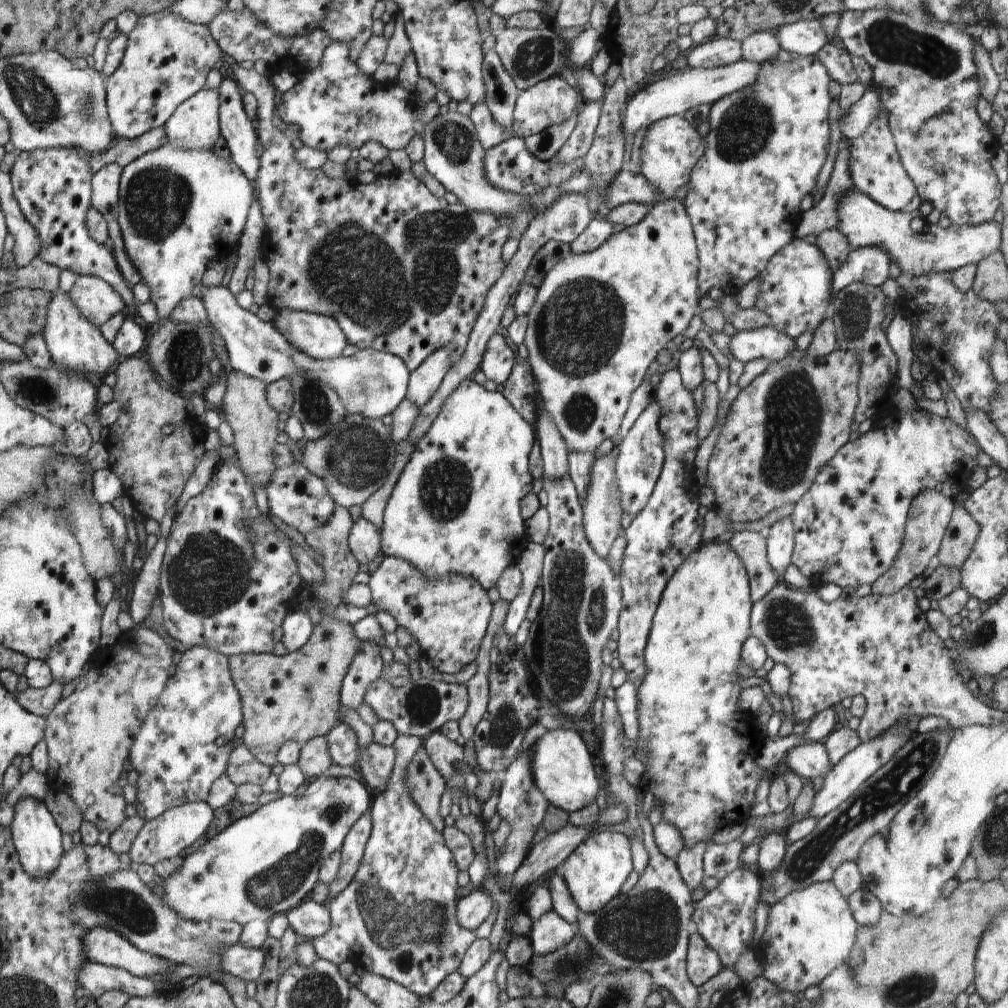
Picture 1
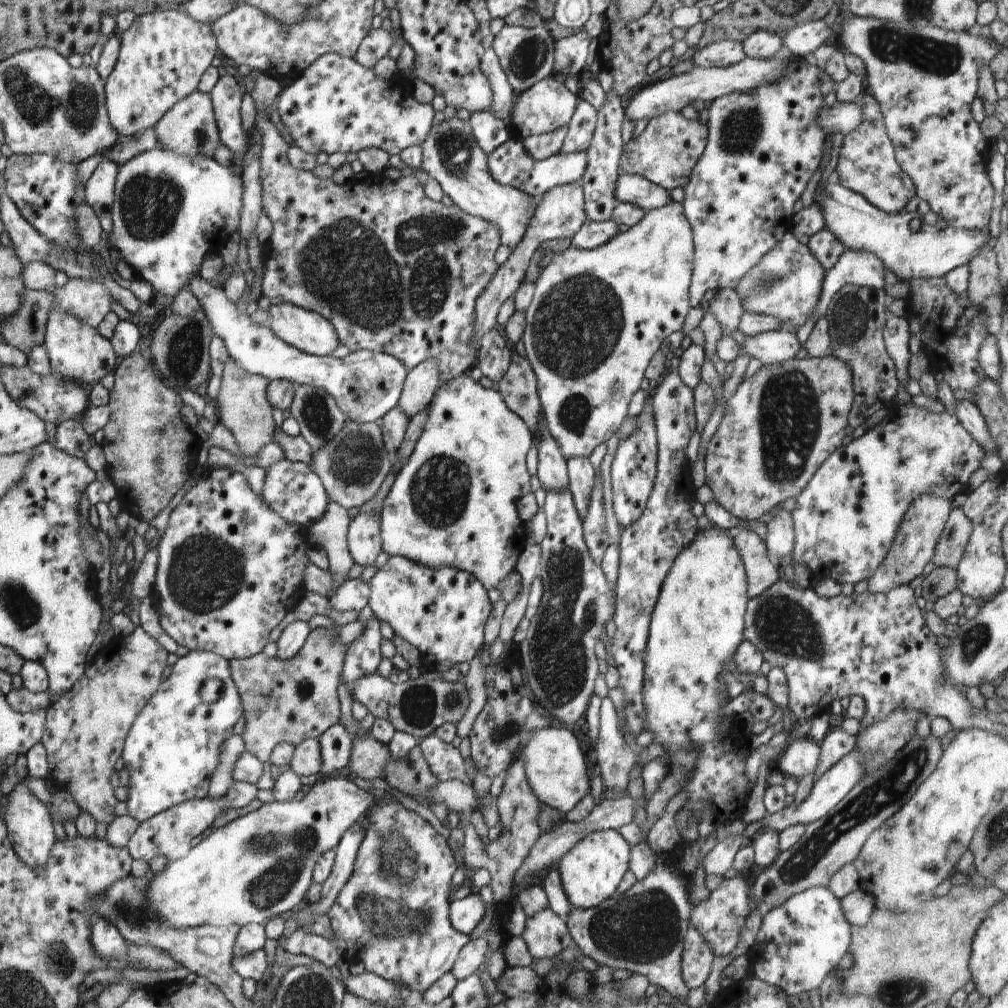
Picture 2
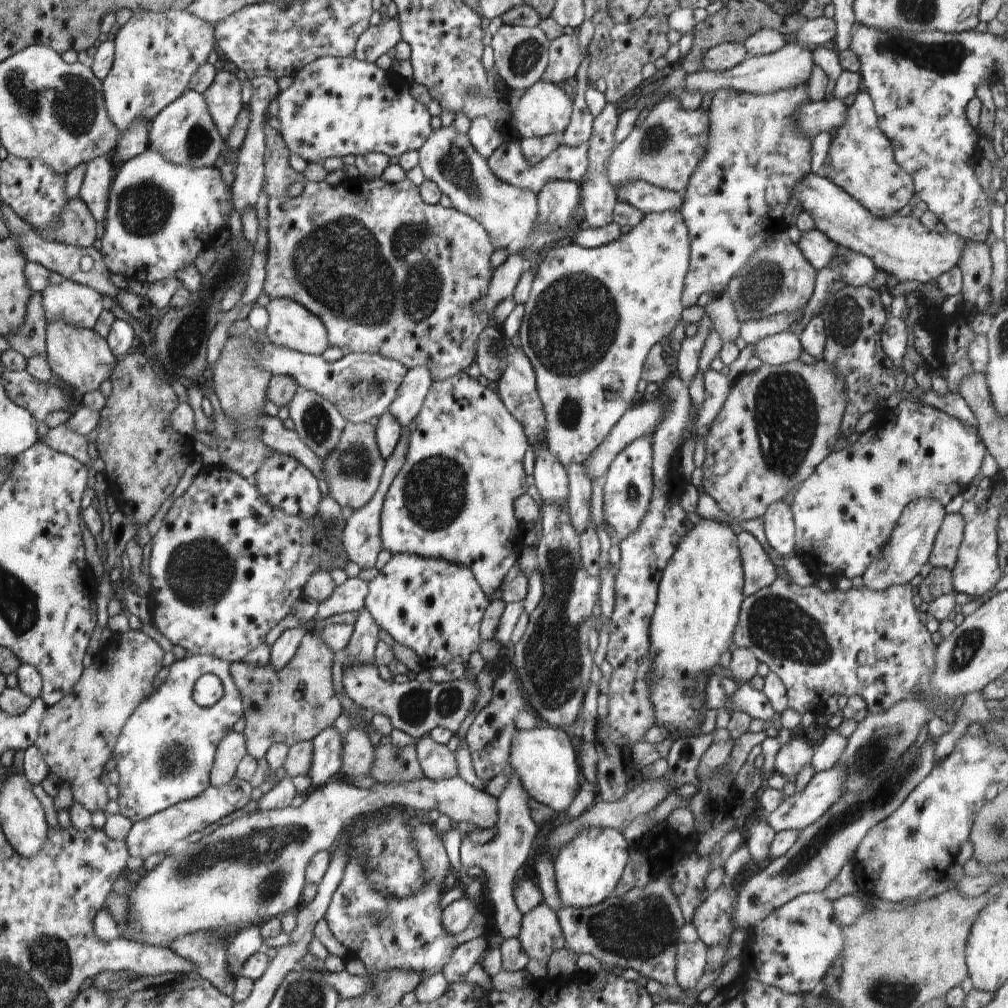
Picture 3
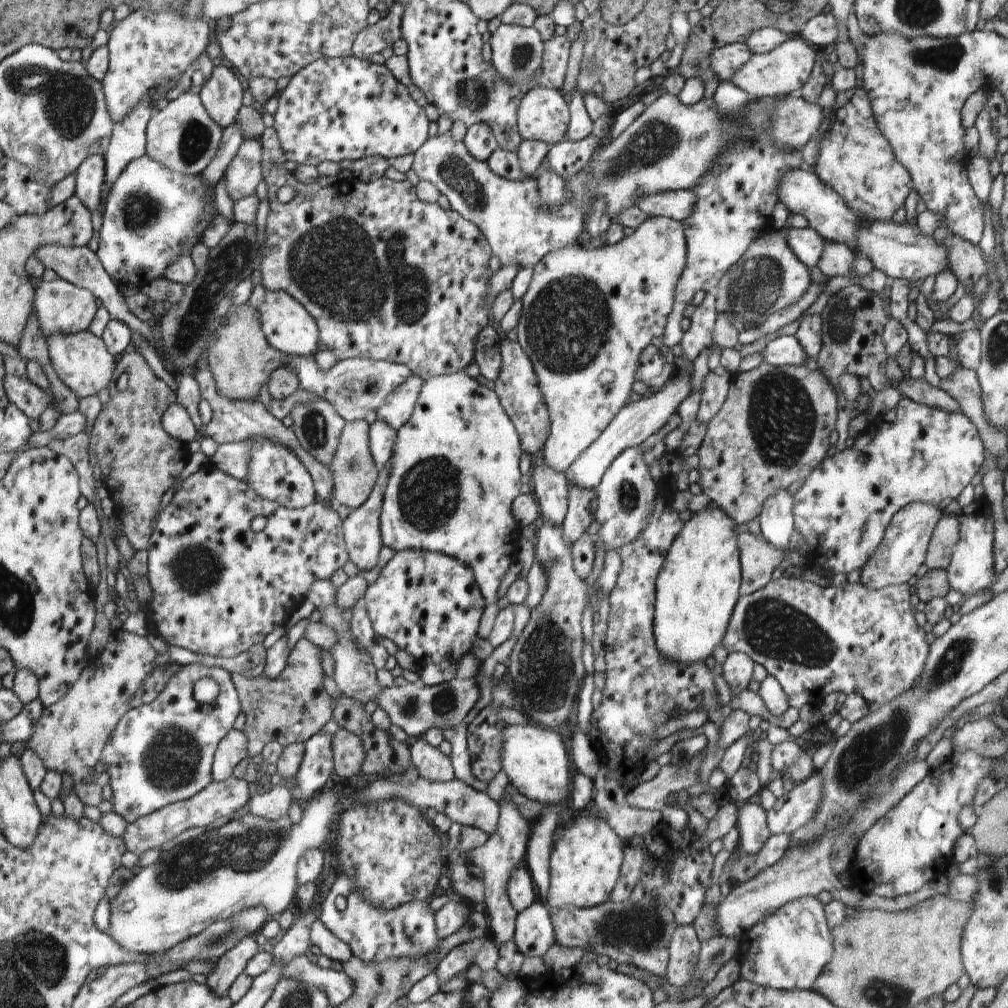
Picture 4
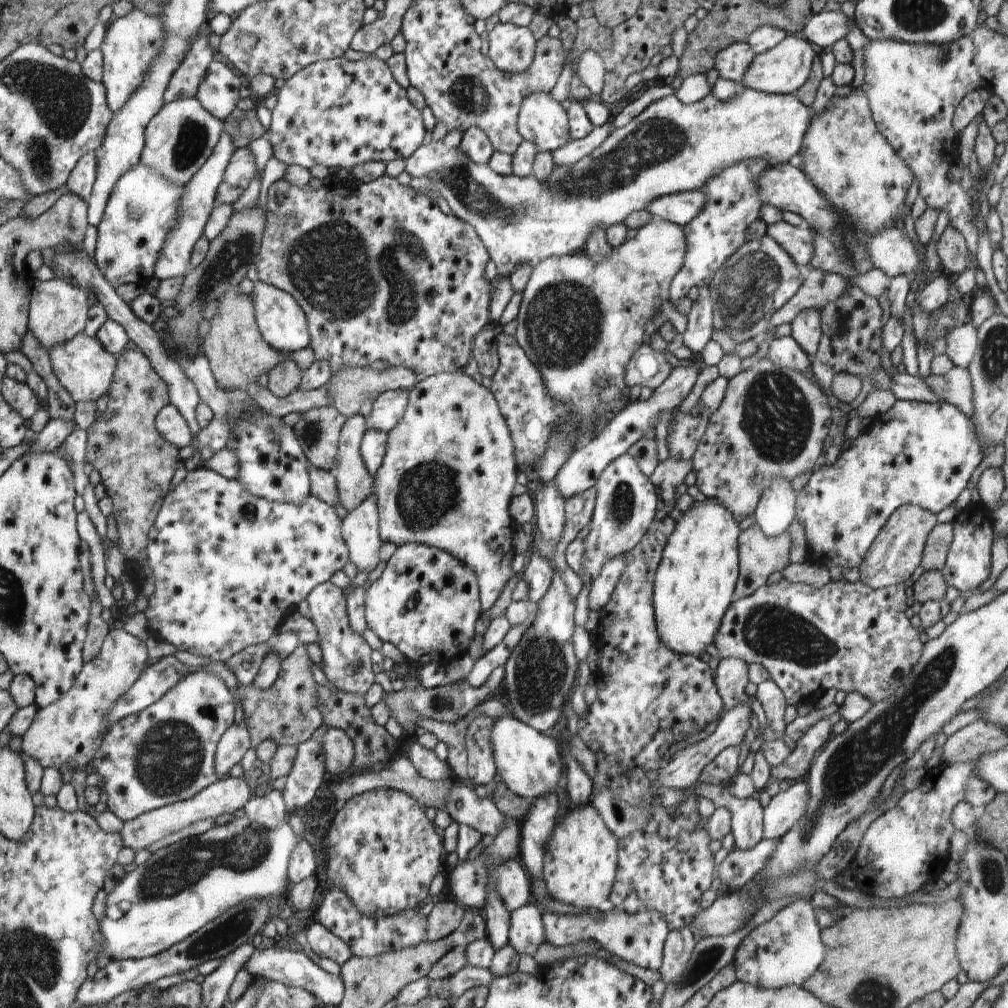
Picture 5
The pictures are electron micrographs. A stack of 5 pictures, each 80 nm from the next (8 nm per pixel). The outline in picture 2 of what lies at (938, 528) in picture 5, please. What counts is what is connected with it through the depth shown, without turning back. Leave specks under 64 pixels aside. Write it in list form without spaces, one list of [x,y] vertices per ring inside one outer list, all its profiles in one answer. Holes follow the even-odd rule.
[[[962,508],[951,510],[932,561],[935,567],[957,569],[972,534],[972,522]]]

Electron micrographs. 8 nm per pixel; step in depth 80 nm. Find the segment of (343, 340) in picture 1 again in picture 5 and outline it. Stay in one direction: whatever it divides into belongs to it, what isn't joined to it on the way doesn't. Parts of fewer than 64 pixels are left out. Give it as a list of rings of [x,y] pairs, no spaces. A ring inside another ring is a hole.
[[[258,281],[254,282],[254,289],[250,296],[252,303],[255,304],[255,316],[259,330],[271,347],[282,352],[295,352],[311,345],[312,336],[307,315],[290,294]]]

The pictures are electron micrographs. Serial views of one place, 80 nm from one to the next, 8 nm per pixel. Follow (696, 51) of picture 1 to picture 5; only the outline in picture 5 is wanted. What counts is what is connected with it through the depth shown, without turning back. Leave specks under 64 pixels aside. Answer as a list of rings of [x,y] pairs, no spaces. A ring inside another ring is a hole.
[[[747,42],[733,43],[720,50],[714,58],[714,68],[720,78],[736,82],[740,85],[748,66],[752,63],[755,53]]]

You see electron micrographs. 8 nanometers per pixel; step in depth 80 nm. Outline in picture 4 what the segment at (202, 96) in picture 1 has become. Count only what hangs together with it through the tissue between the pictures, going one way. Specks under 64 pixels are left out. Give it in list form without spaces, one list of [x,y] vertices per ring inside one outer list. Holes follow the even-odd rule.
[[[184,92],[156,110],[147,126],[147,156],[171,172],[199,176],[213,160],[223,136],[223,129],[206,113],[198,95]]]

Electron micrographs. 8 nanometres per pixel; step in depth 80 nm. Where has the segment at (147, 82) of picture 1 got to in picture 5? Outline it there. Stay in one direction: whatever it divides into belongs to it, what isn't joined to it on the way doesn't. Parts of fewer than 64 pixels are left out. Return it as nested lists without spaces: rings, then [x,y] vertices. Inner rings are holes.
[[[134,8],[129,14],[107,24],[106,37],[101,45],[104,54],[104,70],[101,83],[107,87],[108,107],[118,114],[127,105],[136,90],[147,80],[156,58],[164,50],[167,41],[167,27],[164,18]]]

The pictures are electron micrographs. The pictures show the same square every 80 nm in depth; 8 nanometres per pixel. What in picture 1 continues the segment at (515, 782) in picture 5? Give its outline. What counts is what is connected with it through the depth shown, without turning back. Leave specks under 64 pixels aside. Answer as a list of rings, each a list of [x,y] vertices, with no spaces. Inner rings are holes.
[[[550,730],[531,748],[534,784],[553,806],[572,813],[596,802],[607,784],[598,778],[584,740],[573,730]]]

